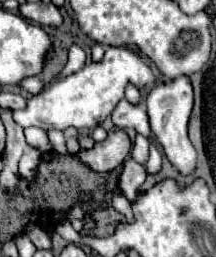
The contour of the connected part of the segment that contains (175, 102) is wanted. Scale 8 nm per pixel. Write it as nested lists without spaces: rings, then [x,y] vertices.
[[[186,75],[174,79],[168,85],[156,85],[148,93],[148,99],[146,99],[146,111],[148,111],[150,127],[152,127],[156,141],[162,145],[170,163],[184,175],[192,173],[194,165],[196,165],[196,151],[194,151],[194,147],[188,139],[188,133],[186,133],[190,109],[192,109],[192,85],[190,85],[190,79]]]

